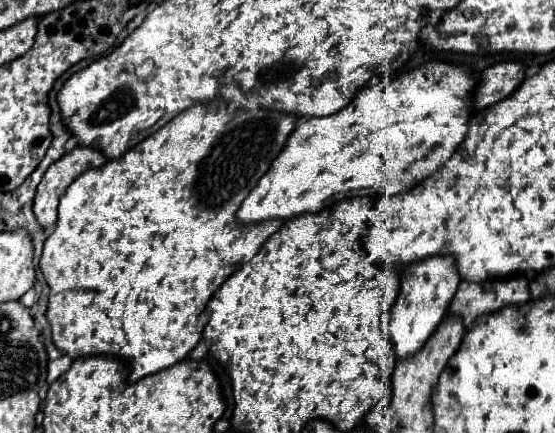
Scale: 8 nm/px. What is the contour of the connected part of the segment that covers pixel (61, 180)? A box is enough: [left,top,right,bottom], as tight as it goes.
[34,147,108,229]

